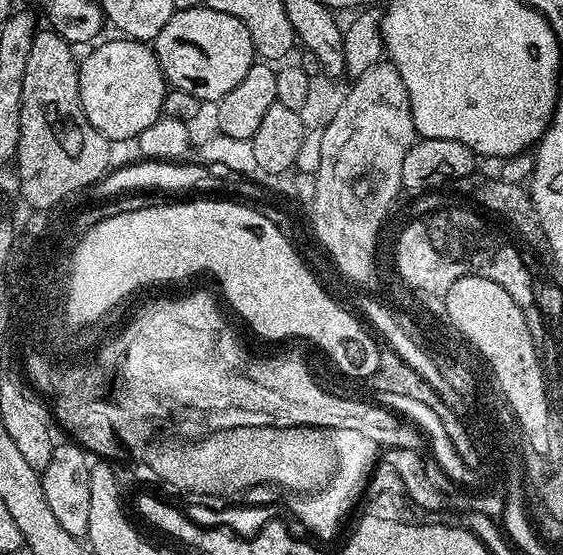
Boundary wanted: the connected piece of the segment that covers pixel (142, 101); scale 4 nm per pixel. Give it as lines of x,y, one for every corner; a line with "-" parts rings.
125,37
114,38
118,39
110,39
107,43
99,42
97,46
90,49
95,49
95,51
88,52
86,60
83,58
79,62
80,101
90,124
106,139
111,141
130,139
130,141
134,141
137,140
140,133
144,133
144,129
148,129
148,125
155,123
162,115
162,106
168,84
158,64
158,58
154,56
154,48
149,42

